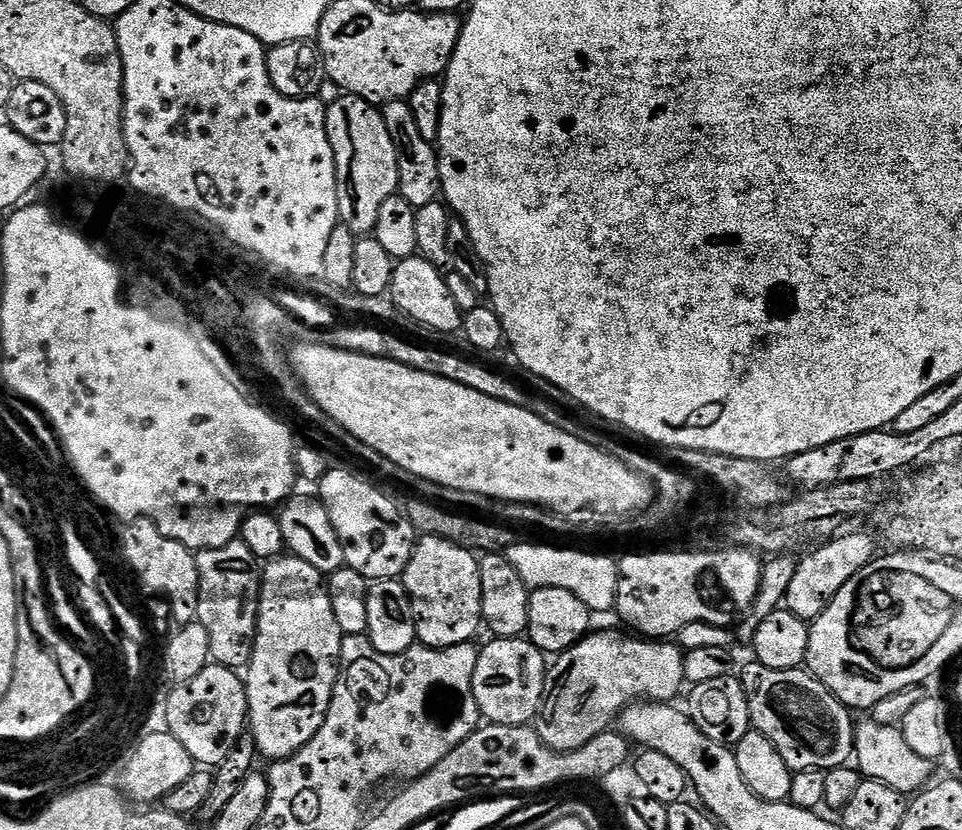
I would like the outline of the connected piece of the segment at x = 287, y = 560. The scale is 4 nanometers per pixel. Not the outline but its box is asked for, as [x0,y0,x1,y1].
[244,554,344,762]

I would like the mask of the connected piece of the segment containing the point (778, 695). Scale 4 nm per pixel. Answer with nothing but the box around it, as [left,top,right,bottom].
[738,662,856,772]

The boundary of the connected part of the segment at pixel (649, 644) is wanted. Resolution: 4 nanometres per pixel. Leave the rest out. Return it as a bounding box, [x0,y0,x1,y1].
[534,632,686,754]

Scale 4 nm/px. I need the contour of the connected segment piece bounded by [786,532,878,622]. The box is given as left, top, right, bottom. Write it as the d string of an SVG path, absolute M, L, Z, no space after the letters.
M856 532L853 536L841 535L828 544L809 551L809 556L804 556L799 561L797 573L790 582L786 597L787 611L805 622L817 620L824 607L834 598L834 594L838 594L838 590L842 590L842 586L846 586L846 582L850 582L854 574L858 574L867 564L871 564L877 552L877 541L864 532Z

